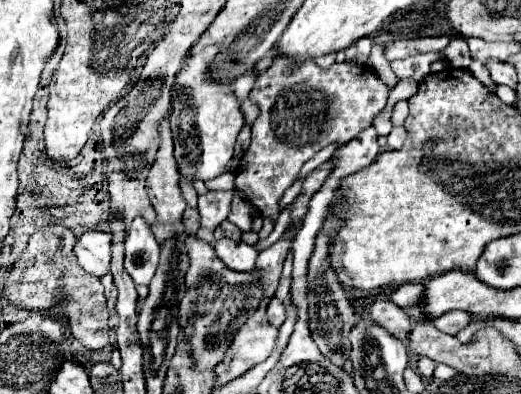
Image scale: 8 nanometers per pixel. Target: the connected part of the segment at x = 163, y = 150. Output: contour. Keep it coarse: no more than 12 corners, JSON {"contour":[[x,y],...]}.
{"contour":[[169,117],[147,177],[155,239],[183,235],[187,203],[173,157]]}

